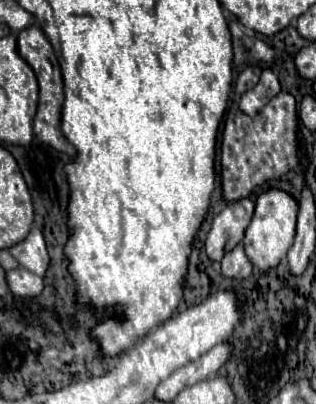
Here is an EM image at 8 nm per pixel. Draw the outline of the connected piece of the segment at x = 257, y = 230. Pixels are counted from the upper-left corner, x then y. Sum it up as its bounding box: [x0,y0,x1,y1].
[243,190,297,272]

